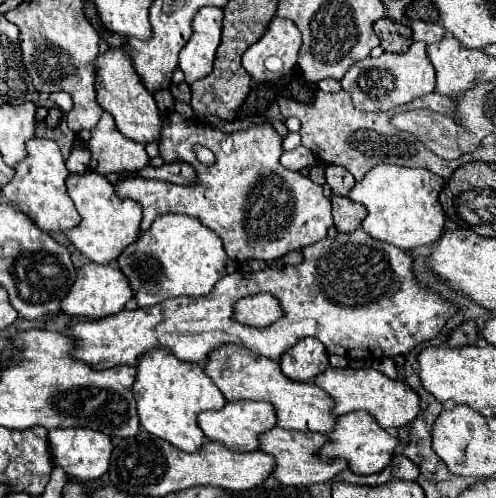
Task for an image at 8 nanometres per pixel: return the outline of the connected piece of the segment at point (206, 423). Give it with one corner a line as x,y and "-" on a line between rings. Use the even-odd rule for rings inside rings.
229,401
219,411
205,411
199,415
199,427
209,441
221,441
233,451
259,451
259,435
277,425
275,407
263,401

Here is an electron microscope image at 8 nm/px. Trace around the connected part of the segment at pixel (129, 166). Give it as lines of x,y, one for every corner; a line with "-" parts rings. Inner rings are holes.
103,113
101,121
91,131
91,139
87,141
87,145
93,155
91,169
101,175
141,171
149,165
145,143
137,143
121,135
109,113

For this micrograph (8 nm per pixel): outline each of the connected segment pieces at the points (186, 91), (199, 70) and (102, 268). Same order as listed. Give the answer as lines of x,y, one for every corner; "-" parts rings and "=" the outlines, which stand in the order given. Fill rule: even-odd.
177,83
177,85
171,85
171,93
177,101
183,101
183,103
189,103
191,99
191,89
187,83
=
203,7
193,19
193,35
179,53
179,69
185,73
187,83
209,75
213,71
215,51
221,39
223,9
=
87,263
77,271
77,279
67,293
67,297
61,303
61,311
73,317
91,317
91,319
101,319
113,313
119,313
125,309
127,301
133,297
131,285
127,277
111,265
97,265
97,263

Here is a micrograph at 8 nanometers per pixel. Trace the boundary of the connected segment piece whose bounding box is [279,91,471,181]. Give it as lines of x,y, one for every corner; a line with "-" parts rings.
317,91
315,101
311,105
297,103
287,97
279,97
279,107
283,117
297,117
301,121
301,137
303,145
319,157
327,165
341,165
345,167
355,181
361,181
369,169
381,163
393,163
393,165
405,165
405,167
423,167
431,173
449,179
453,171
465,163
471,161
471,155
463,155
455,161
445,161
437,157
433,151
429,151
415,135
397,131
391,125
393,111
389,113
363,113
353,107
349,93
323,93

